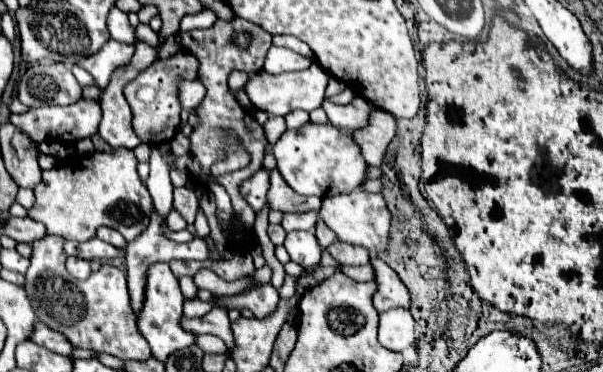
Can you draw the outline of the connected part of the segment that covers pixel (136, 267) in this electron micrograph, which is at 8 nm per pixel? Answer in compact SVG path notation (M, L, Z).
M153 208L149 226L147 226L135 240L127 242L127 250L125 250L125 252L127 252L127 254L125 254L125 258L127 258L127 286L129 286L129 298L131 298L131 308L133 308L135 316L139 316L139 312L141 312L141 308L143 308L145 284L147 284L145 276L147 276L149 264L153 264L153 262L171 262L173 259L183 261L204 261L209 259L209 249L203 239L195 238L195 240L189 242L189 244L177 244L177 242L169 240L169 238L163 234L161 226L163 226L163 216L159 216L157 210Z

